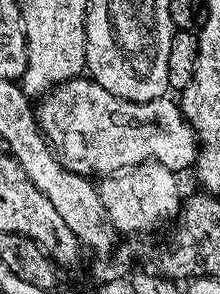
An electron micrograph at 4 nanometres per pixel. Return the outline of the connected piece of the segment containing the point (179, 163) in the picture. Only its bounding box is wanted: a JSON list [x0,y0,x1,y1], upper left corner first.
[36,76,196,176]

